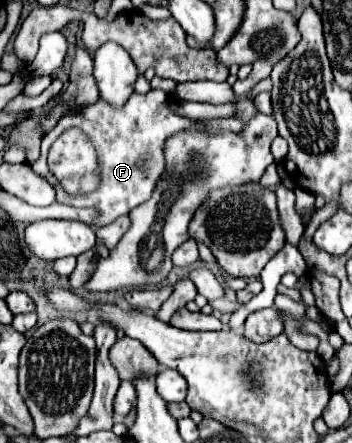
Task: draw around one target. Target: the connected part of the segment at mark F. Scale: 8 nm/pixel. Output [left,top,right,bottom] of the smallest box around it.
[30,89,196,227]

